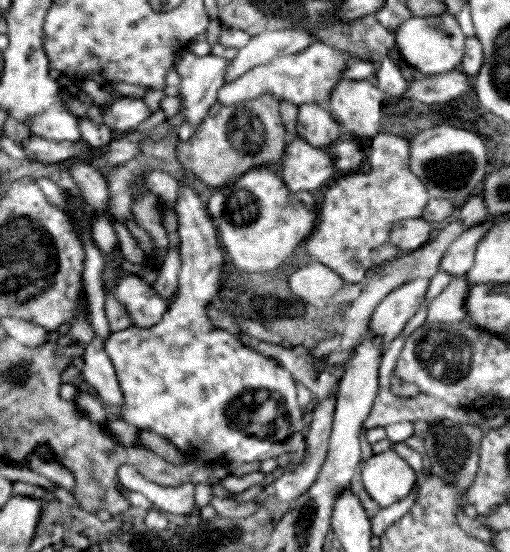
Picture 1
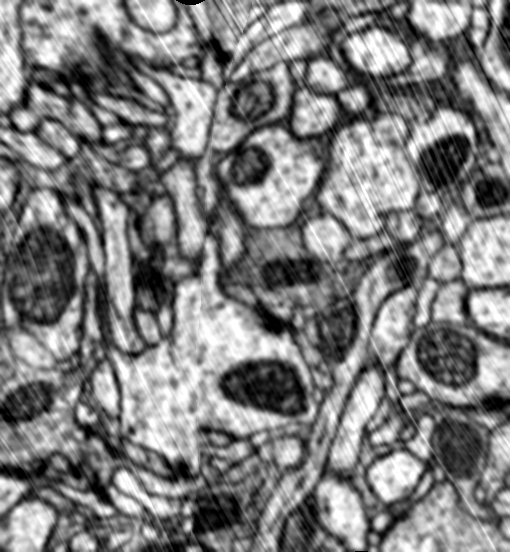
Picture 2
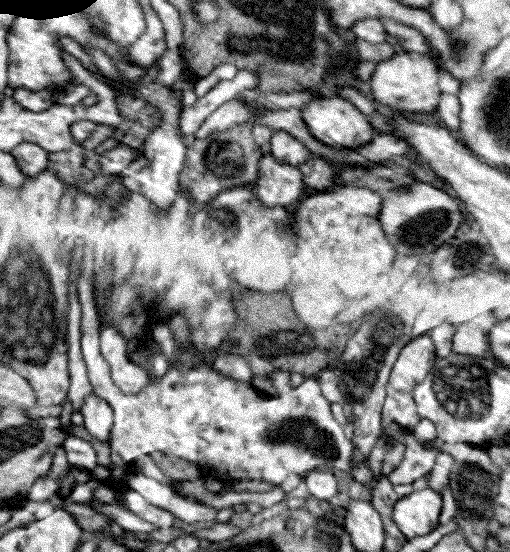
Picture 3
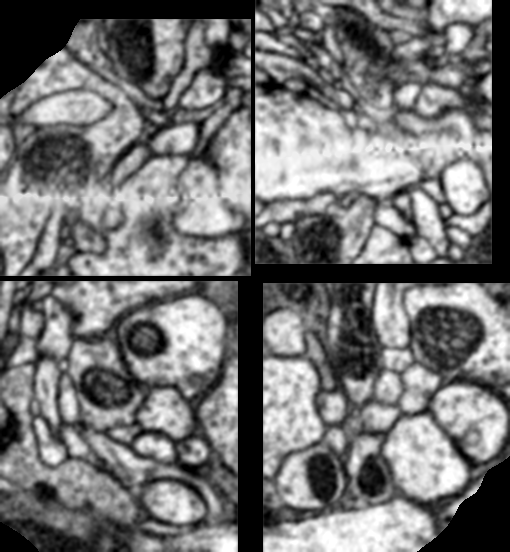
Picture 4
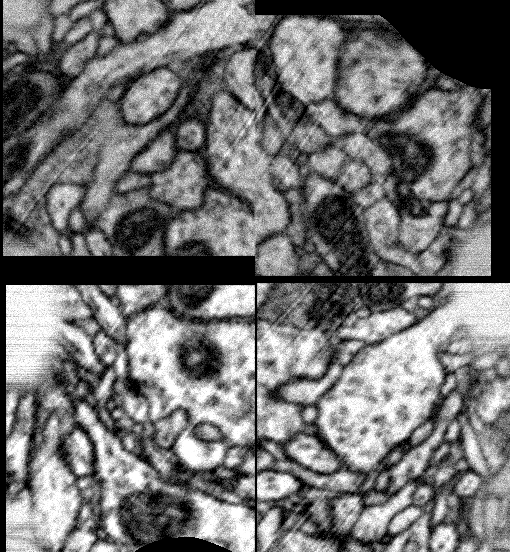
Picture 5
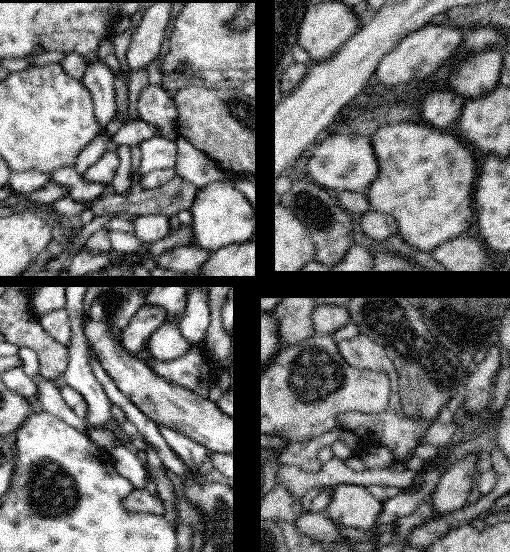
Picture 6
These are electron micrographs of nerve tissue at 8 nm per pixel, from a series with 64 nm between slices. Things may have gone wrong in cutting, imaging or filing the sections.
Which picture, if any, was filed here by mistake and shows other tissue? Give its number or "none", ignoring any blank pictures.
none

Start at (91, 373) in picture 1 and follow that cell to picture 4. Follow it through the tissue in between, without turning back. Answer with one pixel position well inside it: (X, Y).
(175, 140)

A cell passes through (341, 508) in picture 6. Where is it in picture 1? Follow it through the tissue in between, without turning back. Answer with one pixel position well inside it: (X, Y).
(388, 478)

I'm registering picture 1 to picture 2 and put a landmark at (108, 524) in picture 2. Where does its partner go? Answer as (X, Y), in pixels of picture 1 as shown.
(107, 518)

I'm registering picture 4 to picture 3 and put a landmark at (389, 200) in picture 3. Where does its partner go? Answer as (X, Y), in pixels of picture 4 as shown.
(278, 475)

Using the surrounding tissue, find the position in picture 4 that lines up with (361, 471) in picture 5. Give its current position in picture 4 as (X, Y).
(245, 116)

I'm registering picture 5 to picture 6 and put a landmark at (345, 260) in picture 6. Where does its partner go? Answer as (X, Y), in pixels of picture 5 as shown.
(329, 162)

